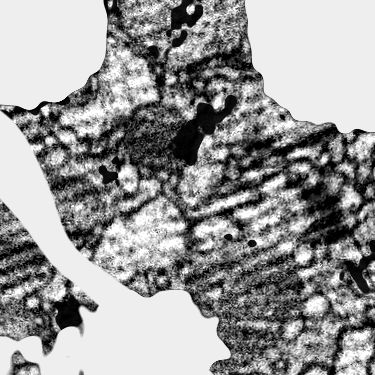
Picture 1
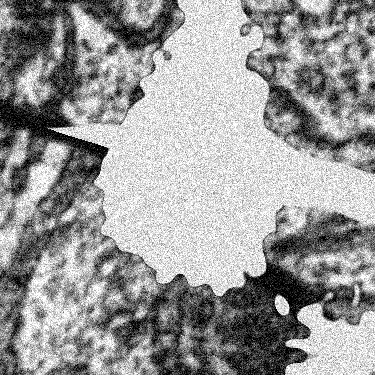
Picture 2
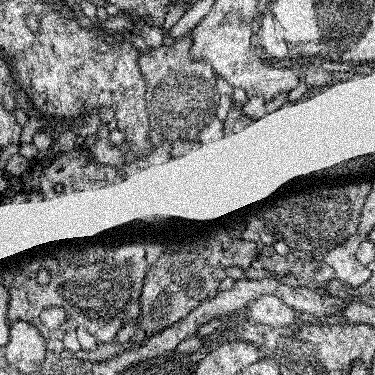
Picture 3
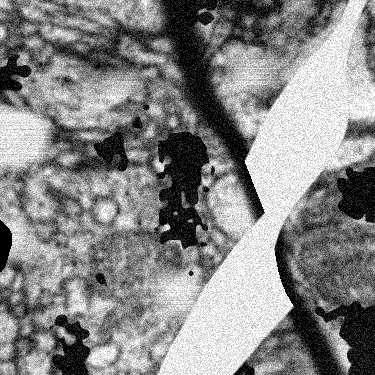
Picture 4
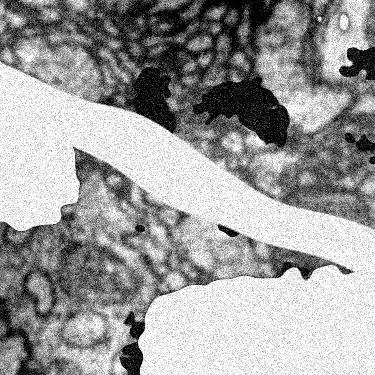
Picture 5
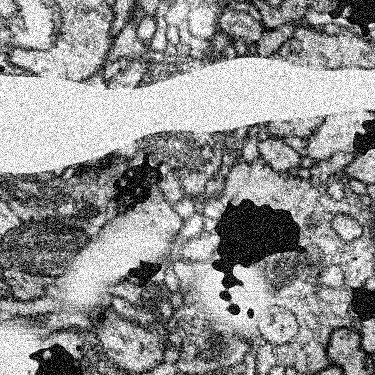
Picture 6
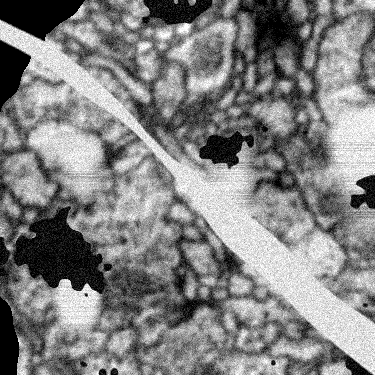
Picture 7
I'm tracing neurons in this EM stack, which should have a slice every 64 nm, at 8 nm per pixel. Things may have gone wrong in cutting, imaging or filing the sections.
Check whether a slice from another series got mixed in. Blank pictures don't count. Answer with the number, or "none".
2

